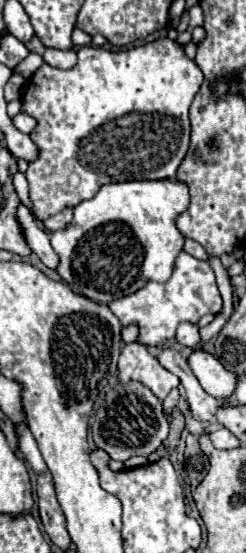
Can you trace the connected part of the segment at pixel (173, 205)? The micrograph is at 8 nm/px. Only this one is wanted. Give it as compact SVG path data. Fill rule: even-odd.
M176 180L102 186L92 200L74 206L74 218L66 228L50 236L52 248L60 256L56 272L82 296L100 304L128 296L150 280L166 282L184 246L174 218L188 208L188 202L188 188Z

